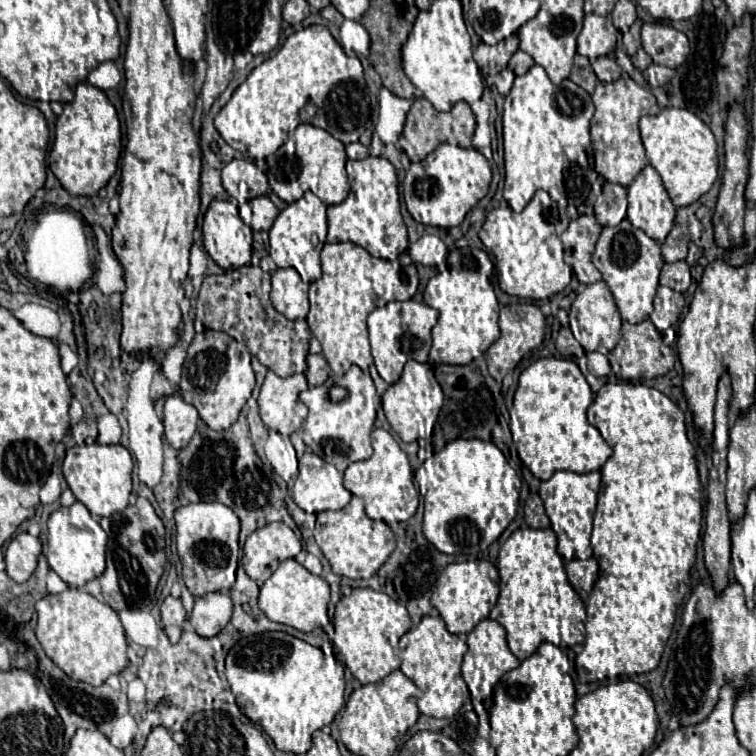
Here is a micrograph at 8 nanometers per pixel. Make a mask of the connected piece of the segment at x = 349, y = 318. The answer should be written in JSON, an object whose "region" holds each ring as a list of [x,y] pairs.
{"region":[[[327,243],[321,249],[321,265],[323,265],[323,277],[313,282],[309,288],[310,308],[307,315],[309,329],[321,343],[323,357],[327,359],[335,377],[343,377],[351,365],[359,365],[364,372],[367,372],[369,365],[373,363],[367,339],[367,315],[379,305],[385,305],[389,301],[407,301],[415,295],[419,283],[415,263],[409,259],[407,253],[403,253],[401,259],[397,261],[385,261],[371,257],[363,247],[355,243],[335,243],[335,245]]]}

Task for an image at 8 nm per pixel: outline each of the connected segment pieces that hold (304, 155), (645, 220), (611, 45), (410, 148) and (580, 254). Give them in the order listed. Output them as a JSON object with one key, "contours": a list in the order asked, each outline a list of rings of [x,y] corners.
{"contours":[[[[301,123],[293,133],[295,143],[295,175],[305,191],[313,191],[325,205],[337,205],[349,193],[349,181],[345,171],[345,147],[341,141],[331,137],[325,129]]],[[[647,165],[629,185],[627,219],[651,239],[663,243],[675,225],[675,207],[661,183],[659,173]]],[[[585,15],[583,29],[577,37],[577,53],[587,59],[613,55],[617,43],[617,29],[611,25],[607,17],[601,15]]],[[[419,97],[419,99],[413,99],[413,105],[407,113],[407,123],[401,135],[401,149],[415,163],[415,161],[423,161],[423,157],[427,157],[439,143],[471,147],[473,131],[475,131],[475,115],[465,101],[455,103],[451,111],[438,112],[427,99]]],[[[581,215],[579,219],[571,221],[567,231],[563,233],[565,261],[567,265],[573,267],[581,283],[601,281],[601,273],[595,269],[591,261],[599,233],[601,233],[601,225],[597,223],[595,217],[589,217],[589,215]]]]}

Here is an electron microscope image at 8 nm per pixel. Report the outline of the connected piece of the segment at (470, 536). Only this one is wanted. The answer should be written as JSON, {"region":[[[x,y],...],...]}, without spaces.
{"region":[[[479,439],[449,441],[439,453],[435,453],[433,464],[434,469],[421,465],[414,473],[419,493],[424,499],[423,535],[447,555],[477,555],[479,551],[485,551],[517,515],[521,481],[515,469],[507,463],[495,443]]]}

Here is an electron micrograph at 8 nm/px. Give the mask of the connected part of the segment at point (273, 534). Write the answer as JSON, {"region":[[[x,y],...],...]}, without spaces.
{"region":[[[267,523],[255,529],[243,547],[245,573],[263,583],[273,575],[281,561],[295,557],[301,551],[301,541],[285,523]]]}

